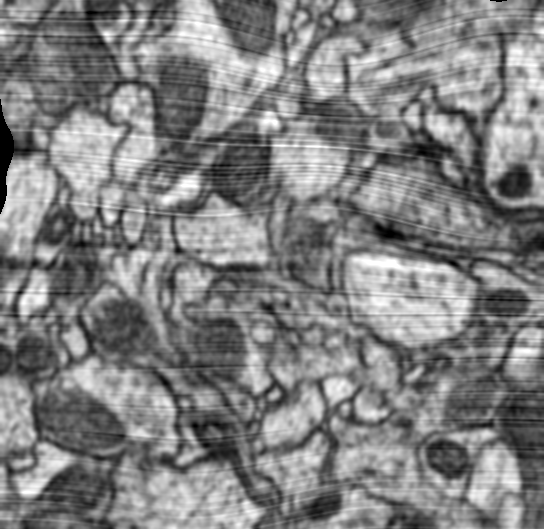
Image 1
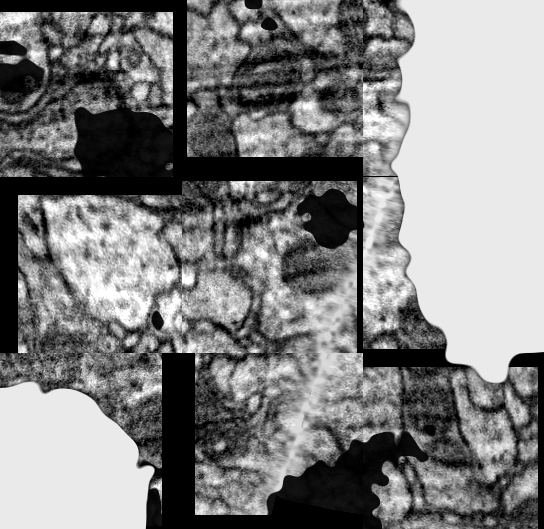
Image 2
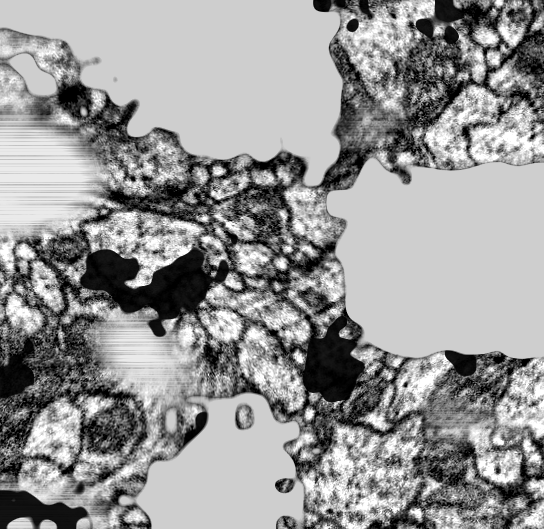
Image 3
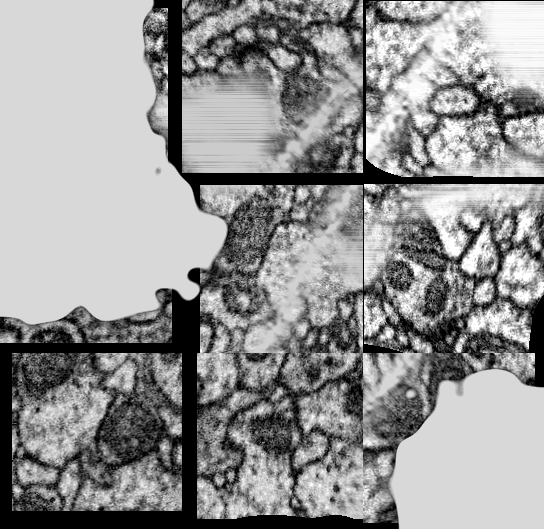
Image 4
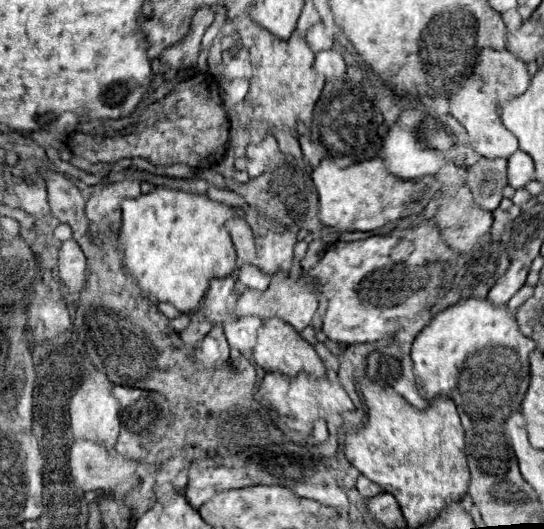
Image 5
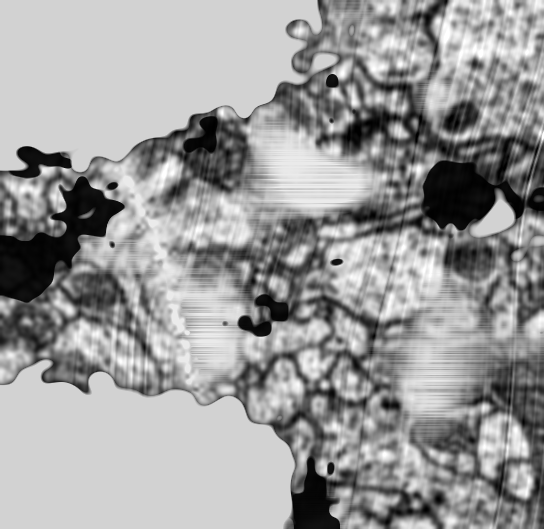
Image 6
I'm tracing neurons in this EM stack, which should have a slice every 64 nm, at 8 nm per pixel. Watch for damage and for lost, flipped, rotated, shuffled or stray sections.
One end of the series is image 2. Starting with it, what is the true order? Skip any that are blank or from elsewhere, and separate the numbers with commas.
2, 5, 3, 6, 1, 4

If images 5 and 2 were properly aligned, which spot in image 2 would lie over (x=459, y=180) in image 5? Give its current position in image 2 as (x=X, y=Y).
(x=355, y=141)

